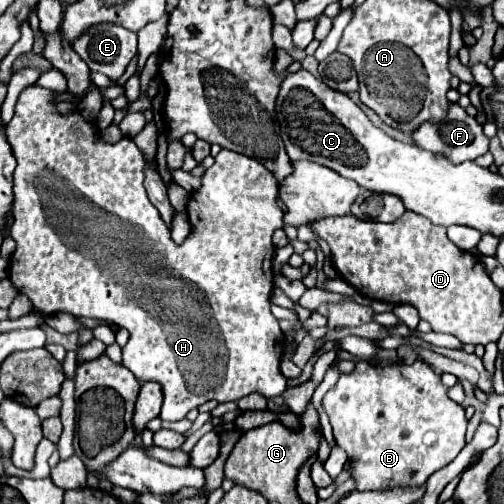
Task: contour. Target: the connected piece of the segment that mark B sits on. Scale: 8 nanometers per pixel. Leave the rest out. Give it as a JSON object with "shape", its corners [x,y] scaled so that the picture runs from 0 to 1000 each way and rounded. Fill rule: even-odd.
{"shape":[[[829,712],[821,724],[806,724],[806,720],[790,716],[790,720],[770,724],[770,728],[750,728],[750,724],[738,724],[738,720],[726,720],[726,716],[714,716],[714,720],[706,720],[706,728],[702,728],[698,740],[675,744],[667,768],[655,772],[655,776],[643,784],[643,796],[639,796],[639,800],[643,800],[643,815],[647,815],[651,827],[655,827],[655,843],[659,843],[659,855],[663,855],[667,879],[671,879],[671,883],[675,883],[675,887],[679,887],[679,891],[683,891],[683,895],[702,911],[694,935],[698,935],[698,942],[702,942],[706,970],[714,970],[714,974],[730,974],[730,970],[766,970],[766,966],[786,966],[786,962],[833,966],[833,962],[845,958],[845,950],[849,950],[861,935],[869,935],[869,931],[877,931],[881,923],[889,923],[889,919],[893,919],[893,915],[897,915],[897,911],[917,895],[929,835],[925,835],[925,827],[921,827],[921,812],[917,812],[909,800],[893,796],[893,792],[885,788],[885,776],[889,776],[889,768],[877,764],[873,744],[865,744],[865,740],[853,732],[853,724],[849,724],[845,716],[833,716],[833,712]]]}

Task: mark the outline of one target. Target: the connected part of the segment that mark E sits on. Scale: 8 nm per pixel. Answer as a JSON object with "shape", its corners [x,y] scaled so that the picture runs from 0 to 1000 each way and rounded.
{"shape":[[[194,46],[147,77],[143,93],[179,141],[234,157],[270,109],[270,69],[230,46]]]}

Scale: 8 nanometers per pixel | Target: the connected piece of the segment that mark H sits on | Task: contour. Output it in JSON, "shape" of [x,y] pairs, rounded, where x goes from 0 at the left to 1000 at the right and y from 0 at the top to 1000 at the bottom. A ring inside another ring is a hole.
{"shape":[[[60,169],[52,173],[28,212],[28,232],[12,248],[12,280],[24,296],[24,308],[36,323],[28,339],[28,442],[20,450],[20,470],[32,478],[36,498],[24,502],[20,514],[20,558],[24,565],[56,585],[63,597],[67,613],[83,625],[103,625],[115,617],[143,621],[151,629],[187,629],[187,633],[210,633],[222,645],[246,649],[258,657],[258,677],[242,688],[242,724],[258,732],[266,744],[274,744],[274,756],[310,756],[321,764],[325,780],[325,808],[317,812],[317,831],[321,835],[357,835],[373,823],[373,815],[397,808],[401,800],[425,792],[433,800],[448,796],[472,796],[496,780],[520,780],[528,792],[560,784],[567,772],[567,748],[556,740],[556,712],[560,712],[560,688],[563,688],[563,665],[552,649],[552,633],[536,621],[536,585],[544,573],[544,542],[540,542],[540,502],[544,486],[536,482],[536,470],[548,454],[563,450],[563,419],[552,407],[552,359],[548,351],[508,315],[496,315],[476,304],[460,304],[452,296],[440,296],[429,308],[425,327],[405,343],[401,351],[401,371],[377,387],[373,399],[373,431],[381,458],[369,470],[369,478],[353,490],[337,474],[333,450],[321,442],[310,411],[294,399],[294,387],[286,379],[286,312],[278,308],[278,296],[258,272],[242,272],[234,284],[210,284],[202,276],[198,256],[171,240],[155,220],[143,220],[123,228],[111,216],[107,200],[107,181],[87,177],[79,169]],[[369,562],[385,562],[385,577],[369,577]]]}

